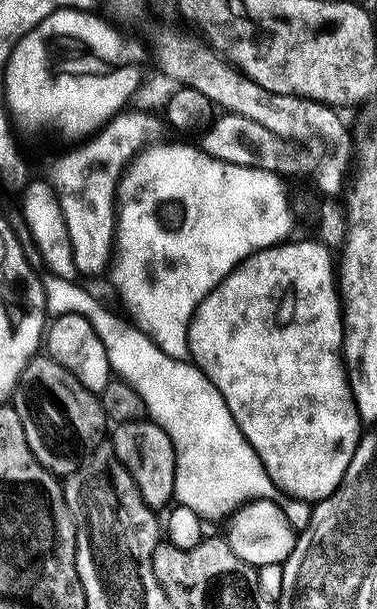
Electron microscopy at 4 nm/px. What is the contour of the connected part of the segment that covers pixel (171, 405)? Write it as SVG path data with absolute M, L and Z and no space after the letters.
M48 272L43 275L44 283L44 299L46 300L46 311L63 312L66 314L81 314L86 320L90 320L90 324L94 328L94 332L98 332L98 340L102 340L102 348L106 348L106 356L110 360L110 368L113 375L117 379L123 380L126 384L130 384L130 388L134 388L134 392L138 392L138 396L142 396L142 400L148 409L147 417L151 421L157 422L162 428L162 432L166 432L166 436L170 436L170 444L174 444L174 456L176 457L176 467L174 468L174 498L177 503L186 508L194 508L200 518L206 522L211 520L225 520L249 502L255 502L258 499L266 499L276 502L286 512L286 516L297 528L307 526L310 516L312 515L312 506L307 502L298 502L295 498L290 498L286 494L280 493L278 487L272 483L269 474L266 472L265 466L262 464L261 458L254 452L252 445L246 440L246 436L242 436L242 432L238 428L238 424L234 420L234 416L230 416L230 408L226 404L226 400L222 400L222 392L218 392L218 388L214 388L214 384L197 368L191 361L183 358L175 358L174 356L166 356L166 352L162 352L162 348L158 348L158 344L154 344L146 334L143 334L136 325L134 325L127 317L115 314L112 310L107 310L94 295L88 290L83 290L72 278L58 278L55 274Z

